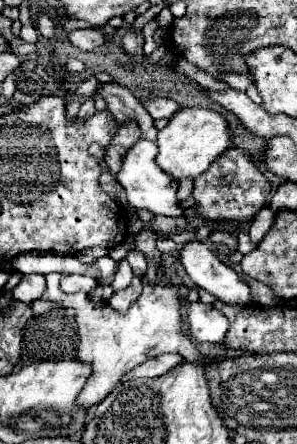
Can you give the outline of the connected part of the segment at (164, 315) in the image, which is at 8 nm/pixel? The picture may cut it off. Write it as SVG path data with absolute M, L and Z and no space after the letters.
M57 273L47 275L47 291L43 299L61 301L65 307L75 309L75 321L79 331L77 359L93 365L93 375L89 377L85 389L77 399L77 403L83 407L95 407L97 403L101 403L119 383L123 373L141 365L149 357L157 357L163 353L179 353L185 357L185 361L197 361L199 357L205 357L195 349L195 345L191 345L191 337L183 329L181 299L177 287L169 279L157 279L155 283L151 283L143 277L143 293L139 301L135 301L123 315L115 309L109 309L107 303L91 303L85 293L63 293L57 283Z

